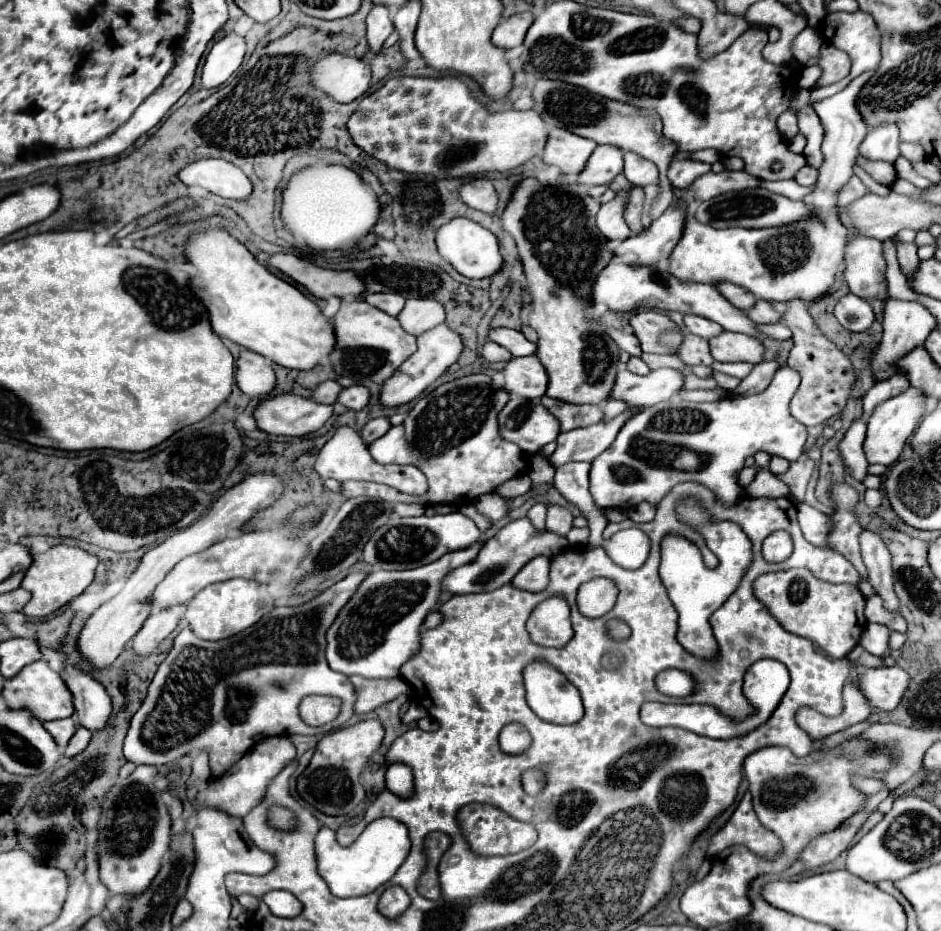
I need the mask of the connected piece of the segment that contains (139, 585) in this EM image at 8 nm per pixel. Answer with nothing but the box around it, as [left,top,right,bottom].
[78,473,284,667]

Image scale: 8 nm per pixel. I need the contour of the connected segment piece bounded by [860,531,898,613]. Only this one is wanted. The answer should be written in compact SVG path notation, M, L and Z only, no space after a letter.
M862 531L860 535L860 547L862 547L862 561L868 569L868 581L872 583L874 591L884 601L884 609L890 613L898 613L898 597L892 589L892 565L890 565L890 553L882 539L870 531Z

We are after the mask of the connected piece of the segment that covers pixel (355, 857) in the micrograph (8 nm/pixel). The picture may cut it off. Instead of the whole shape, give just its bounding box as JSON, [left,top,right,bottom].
[314,817,410,897]

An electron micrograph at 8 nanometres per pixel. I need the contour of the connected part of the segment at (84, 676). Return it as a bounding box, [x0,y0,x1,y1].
[62,665,112,731]

